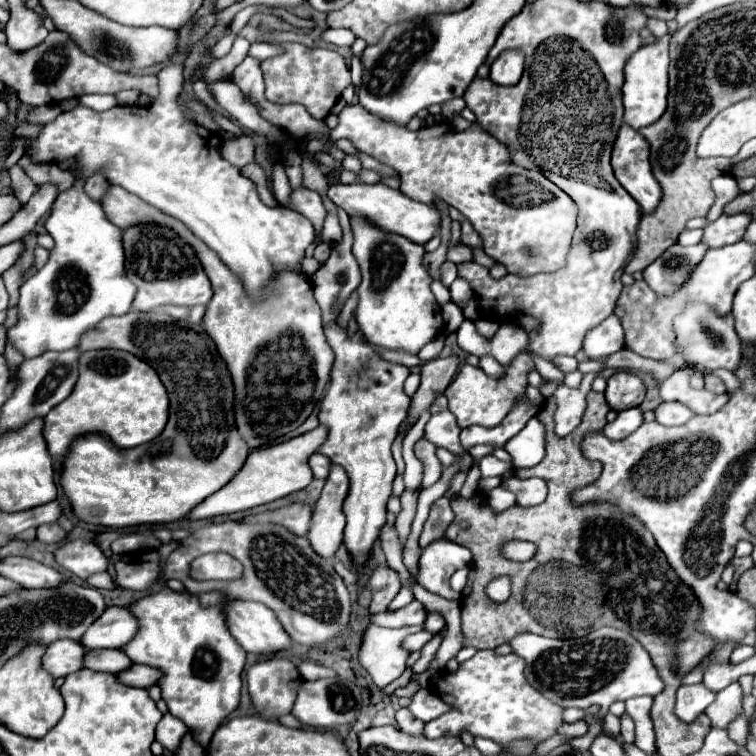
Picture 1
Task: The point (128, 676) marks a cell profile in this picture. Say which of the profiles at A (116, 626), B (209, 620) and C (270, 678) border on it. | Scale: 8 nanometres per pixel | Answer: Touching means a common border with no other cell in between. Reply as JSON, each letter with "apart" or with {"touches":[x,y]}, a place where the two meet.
{"A":"apart","B":{"touches":[152,666]},"C":"apart"}

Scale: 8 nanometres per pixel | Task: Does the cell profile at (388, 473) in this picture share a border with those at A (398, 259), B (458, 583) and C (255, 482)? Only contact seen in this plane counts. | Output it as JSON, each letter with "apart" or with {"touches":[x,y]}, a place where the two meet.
{"A":{"touches":[363,335]},"B":"apart","C":{"touches":[326,437]}}

